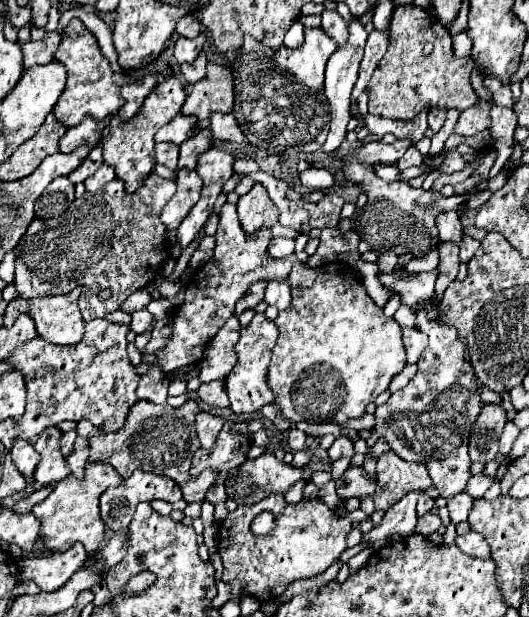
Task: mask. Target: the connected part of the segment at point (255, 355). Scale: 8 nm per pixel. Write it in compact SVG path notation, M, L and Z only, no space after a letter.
M256 314L252 322L240 330L240 340L236 344L238 362L224 382L228 398L230 398L230 410L234 414L252 414L252 412L258 412L262 406L274 402L274 392L270 390L266 382L266 370L268 370L268 362L270 362L276 338L278 338L278 328L264 314Z

